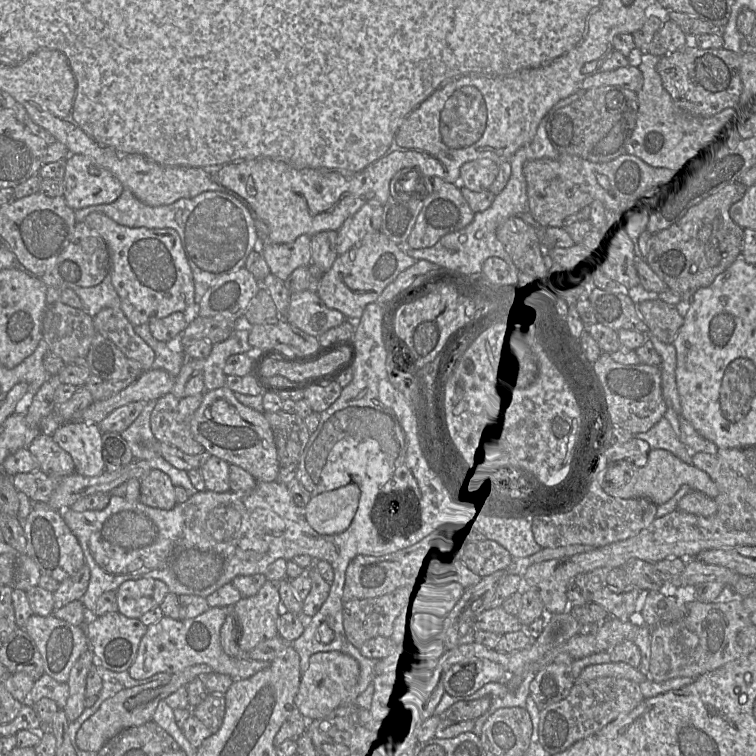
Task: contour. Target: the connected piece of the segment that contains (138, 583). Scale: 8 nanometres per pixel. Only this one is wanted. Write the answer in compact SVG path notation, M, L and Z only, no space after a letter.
M158 579L127 580L116 590L118 612L128 618L139 618L149 610L160 607L169 592Z

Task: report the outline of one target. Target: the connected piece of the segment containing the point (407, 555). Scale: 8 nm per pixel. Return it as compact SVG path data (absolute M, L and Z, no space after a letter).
M439 523L416 543L396 552L382 556L357 555L346 571L343 604L353 599L380 597L408 586L411 581L425 578L430 572L456 562L460 549L458 528L450 523Z

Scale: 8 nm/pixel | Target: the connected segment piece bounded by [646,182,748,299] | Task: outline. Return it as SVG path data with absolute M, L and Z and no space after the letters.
M731 183L692 210L669 230L653 235L646 263L681 299L691 299L696 290L710 286L742 253L744 228L730 216L730 207L739 201L748 187Z

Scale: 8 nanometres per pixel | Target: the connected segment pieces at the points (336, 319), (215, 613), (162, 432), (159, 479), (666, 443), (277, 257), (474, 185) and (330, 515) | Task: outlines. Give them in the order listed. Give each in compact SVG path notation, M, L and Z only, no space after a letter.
M306 289L291 293L284 319L303 332L318 338L347 318L340 311L328 308L317 293Z
M210 607L192 619L172 619L163 616L157 623L147 627L137 656L128 669L131 678L143 680L157 673L176 674L188 667L206 664L213 672L228 675L233 681L244 680L266 669L270 662L252 660L248 657L230 657L222 649L220 631L230 608Z
M170 392L157 399L150 419L155 439L189 455L206 451L191 433L191 420L203 396L204 393L178 398Z
M152 469L140 482L139 501L153 508L172 509L177 503L175 486L169 476L160 470Z
M663 417L647 432L635 434L634 437L647 442L650 450L667 450L683 462L692 464L692 455L681 442L666 417Z
M300 235L294 241L284 244L260 243L259 249L270 271L285 281L298 267L311 264L311 237Z
M488 159L473 160L460 168L459 185L472 191L488 190L498 175L499 165Z
M356 483L317 494L306 506L306 520L319 534L342 533L351 525L359 500L360 488Z

